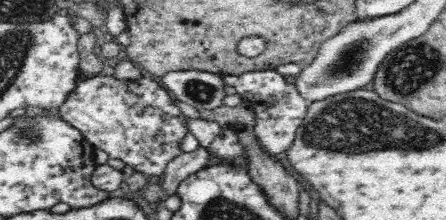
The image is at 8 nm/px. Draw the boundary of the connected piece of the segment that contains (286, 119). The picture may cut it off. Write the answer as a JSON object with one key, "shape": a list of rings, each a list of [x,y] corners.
{"shape":[[[277,70],[252,71],[241,75],[223,75],[227,85],[237,87],[237,93],[245,99],[246,105],[255,110],[257,123],[253,125],[259,142],[271,154],[284,153],[296,140],[297,129],[303,125],[309,102],[301,97],[293,83],[286,82]]]}

